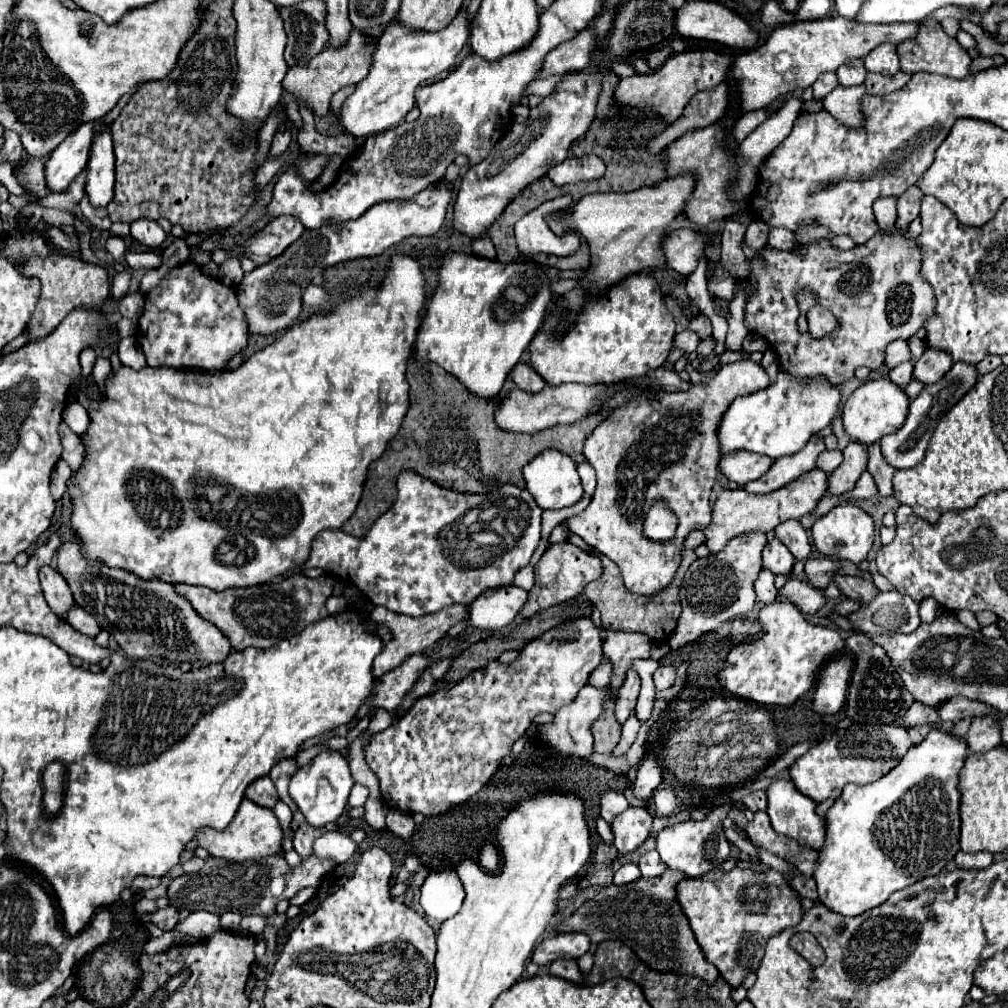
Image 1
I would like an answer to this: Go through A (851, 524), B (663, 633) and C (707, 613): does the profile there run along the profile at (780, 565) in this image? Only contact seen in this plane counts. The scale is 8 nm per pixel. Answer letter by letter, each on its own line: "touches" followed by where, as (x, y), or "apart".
A: apart
B: apart
C: touches (761, 555)

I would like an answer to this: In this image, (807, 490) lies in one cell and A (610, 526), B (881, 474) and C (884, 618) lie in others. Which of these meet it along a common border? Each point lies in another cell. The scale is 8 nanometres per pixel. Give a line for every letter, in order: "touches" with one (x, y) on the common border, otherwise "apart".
A: touches (710, 520)
B: apart
C: apart

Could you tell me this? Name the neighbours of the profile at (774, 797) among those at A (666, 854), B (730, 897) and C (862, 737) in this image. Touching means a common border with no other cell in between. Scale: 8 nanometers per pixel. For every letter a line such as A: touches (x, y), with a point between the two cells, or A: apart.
A: apart
B: apart
C: touches (801, 792)

